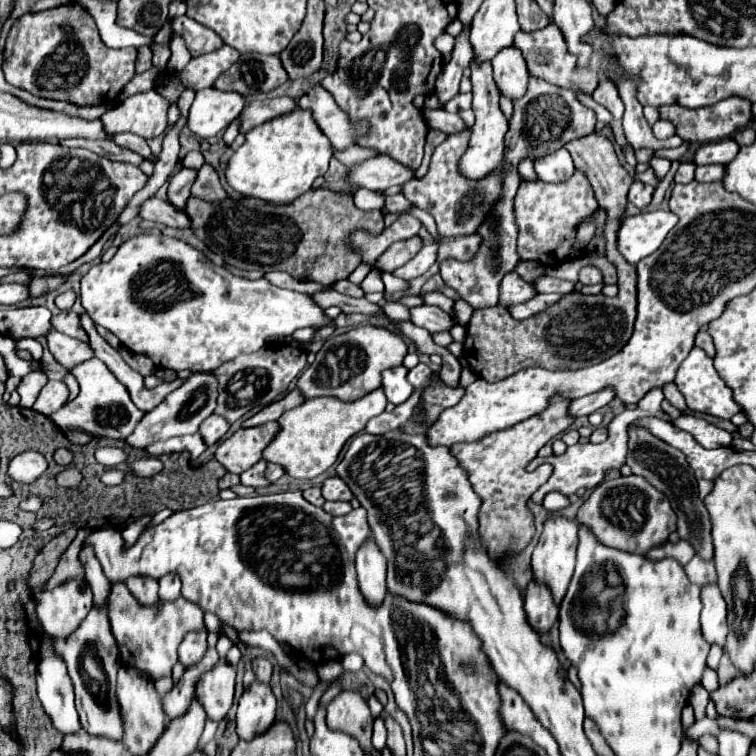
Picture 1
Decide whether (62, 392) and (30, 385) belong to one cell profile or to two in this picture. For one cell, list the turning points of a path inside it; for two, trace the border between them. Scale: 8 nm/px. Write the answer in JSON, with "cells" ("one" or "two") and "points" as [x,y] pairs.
{"cells":"two","points":[[32,409],[42,388],[49,381]]}

